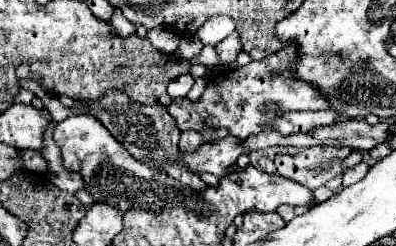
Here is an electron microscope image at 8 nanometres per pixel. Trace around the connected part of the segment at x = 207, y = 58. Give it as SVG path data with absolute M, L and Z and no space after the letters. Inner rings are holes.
M208 45L203 47L201 54L191 59L188 59L187 62L191 65L202 64L202 65L209 65L212 67L216 67L218 65L219 58L215 50L215 47Z

